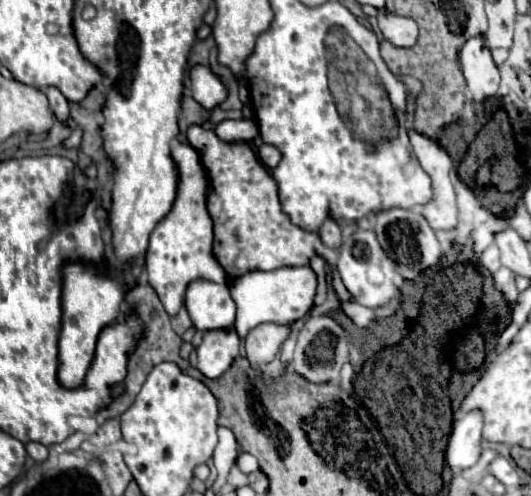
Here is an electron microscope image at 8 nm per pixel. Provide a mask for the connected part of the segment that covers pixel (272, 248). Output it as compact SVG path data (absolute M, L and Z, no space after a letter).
M202 126L188 128L190 144L200 152L206 170L210 192L208 212L214 220L214 256L226 270L228 280L236 280L248 270L276 270L280 266L306 266L308 260L319 254L332 268L332 286L342 301L350 300L338 271L337 258L331 249L322 247L318 234L308 234L294 226L282 212L276 192L276 182L256 158L250 144L226 144Z

